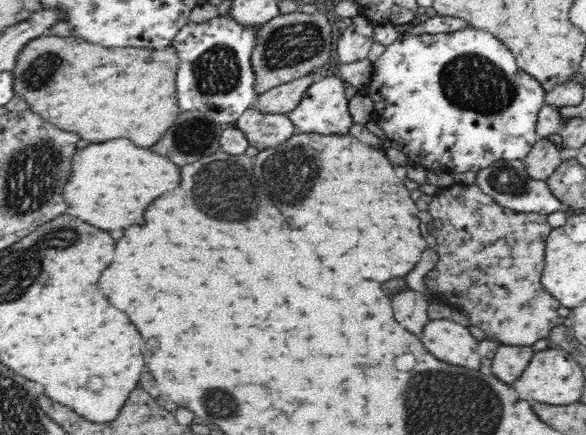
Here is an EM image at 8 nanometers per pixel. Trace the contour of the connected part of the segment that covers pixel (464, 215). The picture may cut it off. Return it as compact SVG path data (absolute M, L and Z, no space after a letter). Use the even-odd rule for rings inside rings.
M455 183L437 190L432 202L428 203L428 212L435 225L437 237L435 250L438 262L426 274L424 282L440 303L448 304L452 309L463 312L476 312L476 308L488 308L494 304L498 314L467 314L471 324L481 328L488 338L501 342L502 345L532 346L540 338L547 338L551 330L563 322L558 315L561 304L558 299L542 285L541 277L546 268L545 250L547 236L553 229L548 223L548 215L537 212L516 212L506 208L491 198L476 184Z

